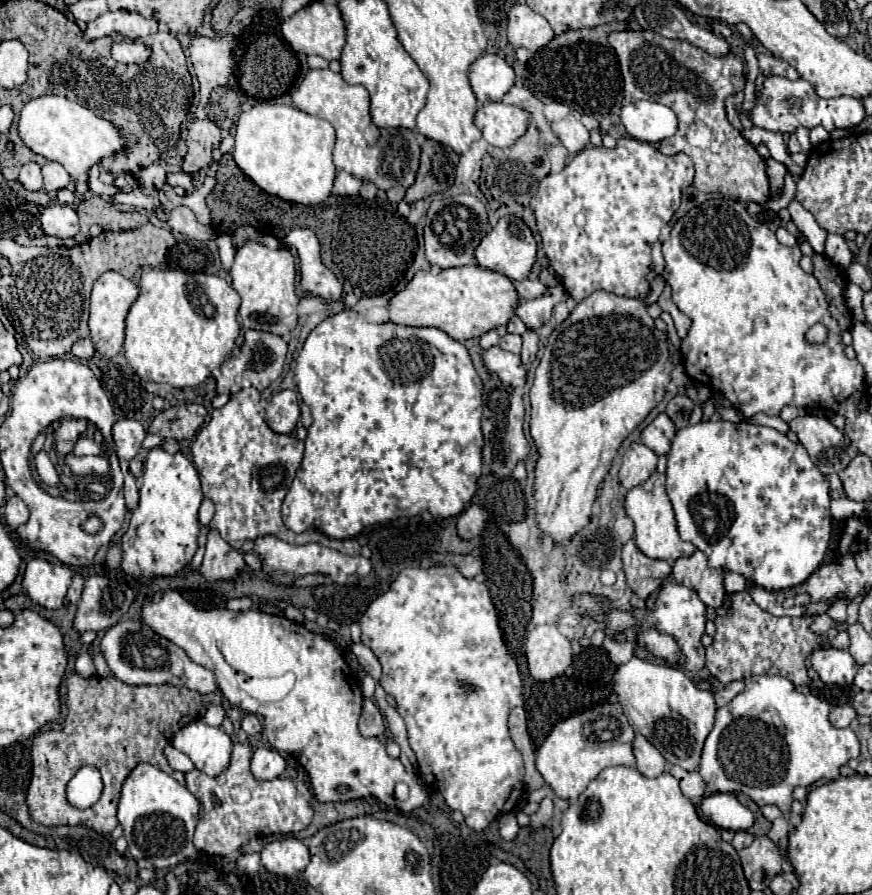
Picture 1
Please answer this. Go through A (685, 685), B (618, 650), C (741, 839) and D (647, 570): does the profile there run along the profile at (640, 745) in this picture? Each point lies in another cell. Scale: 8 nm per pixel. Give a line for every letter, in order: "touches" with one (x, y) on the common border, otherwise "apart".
A: touches (654, 746)
B: apart
C: apart
D: apart

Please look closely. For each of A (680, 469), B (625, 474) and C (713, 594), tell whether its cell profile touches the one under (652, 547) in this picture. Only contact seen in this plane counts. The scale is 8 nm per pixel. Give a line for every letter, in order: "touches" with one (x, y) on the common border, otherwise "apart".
A: touches (674, 516)
B: touches (642, 482)
C: touches (684, 556)

